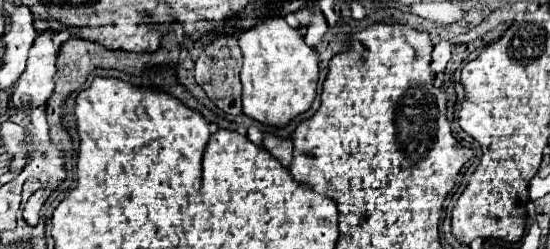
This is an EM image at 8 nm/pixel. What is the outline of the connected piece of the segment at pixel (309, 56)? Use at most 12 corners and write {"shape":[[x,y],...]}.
{"shape":[[286,19],[242,33],[244,115],[286,127],[312,107],[318,53]]}

